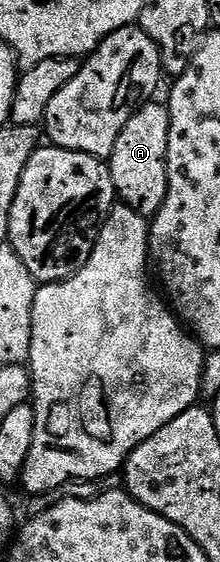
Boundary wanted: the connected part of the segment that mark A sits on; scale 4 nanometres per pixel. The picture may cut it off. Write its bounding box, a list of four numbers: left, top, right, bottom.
[109,101,171,217]

